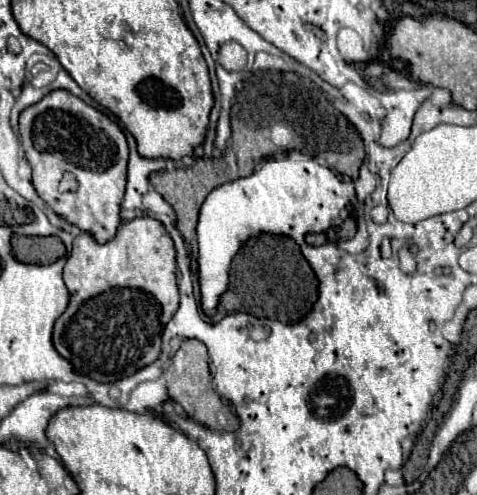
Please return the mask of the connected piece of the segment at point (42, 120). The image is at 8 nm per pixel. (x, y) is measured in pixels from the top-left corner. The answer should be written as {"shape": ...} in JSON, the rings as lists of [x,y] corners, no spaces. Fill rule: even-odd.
{"shape":[[[53,90],[41,102],[25,108],[19,116],[19,134],[21,146],[25,150],[25,158],[33,168],[33,186],[37,194],[67,222],[75,224],[79,230],[91,232],[97,242],[109,242],[115,236],[121,218],[119,208],[125,194],[127,182],[127,160],[129,160],[129,146],[121,128],[105,116],[101,110],[85,104],[81,98],[69,94],[67,90]],[[65,172],[75,174],[79,188],[77,192],[59,192],[59,182]]]}

